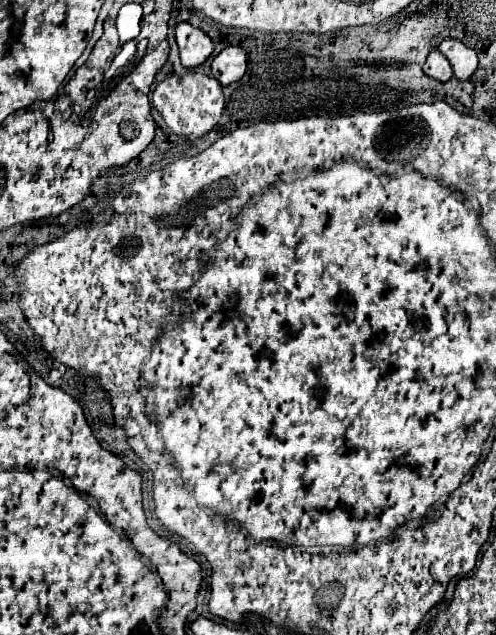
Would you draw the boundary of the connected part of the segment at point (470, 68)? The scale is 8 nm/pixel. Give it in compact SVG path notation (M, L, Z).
M449 38L443 40L443 42L437 46L437 50L451 62L453 74L455 74L459 80L471 78L471 74L473 74L475 68L477 68L477 62L479 62L475 50L463 46L459 40L449 40Z

